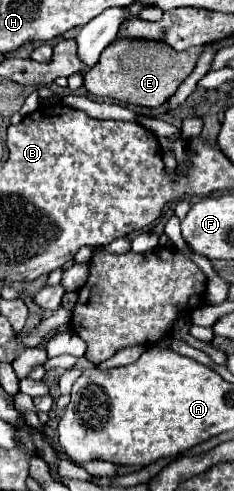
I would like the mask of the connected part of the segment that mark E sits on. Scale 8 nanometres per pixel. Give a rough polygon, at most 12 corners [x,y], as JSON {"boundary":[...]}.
{"boundary":[[116,38],[84,72],[90,94],[158,108],[204,46]]}

